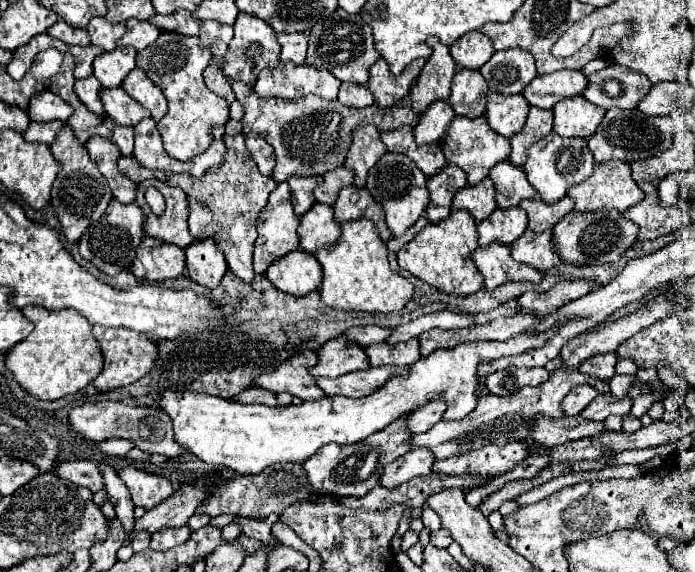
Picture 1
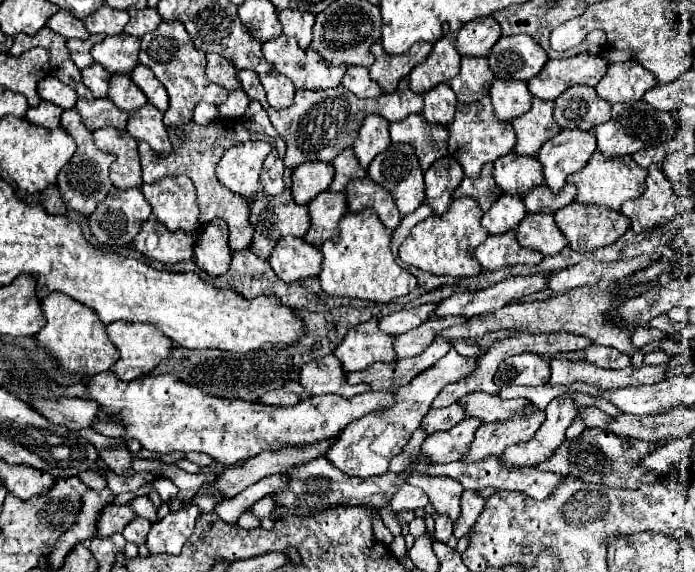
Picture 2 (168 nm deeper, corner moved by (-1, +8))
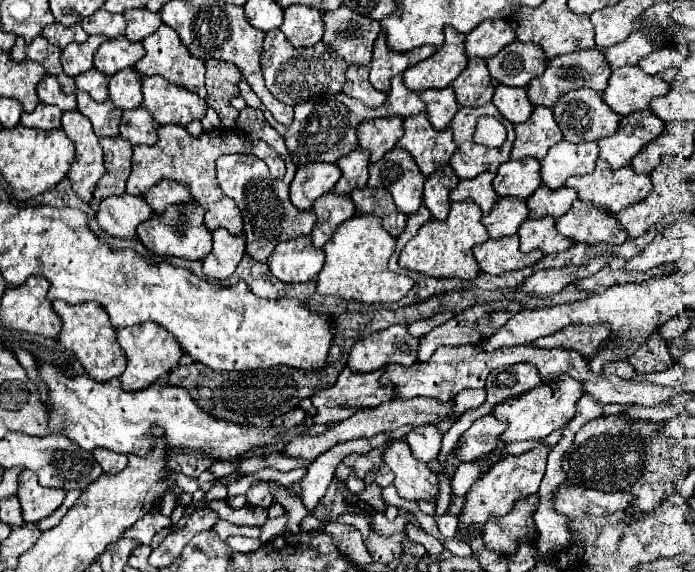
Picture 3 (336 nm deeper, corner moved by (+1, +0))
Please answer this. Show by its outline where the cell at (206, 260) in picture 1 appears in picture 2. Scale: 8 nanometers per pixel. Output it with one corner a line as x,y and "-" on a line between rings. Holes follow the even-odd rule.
210,222
198,234
194,246
194,262
208,276
220,276
228,270
232,250
228,246
228,228
224,222

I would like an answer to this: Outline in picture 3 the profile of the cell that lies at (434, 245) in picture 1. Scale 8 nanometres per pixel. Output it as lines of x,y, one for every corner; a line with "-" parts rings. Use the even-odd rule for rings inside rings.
462,200
452,202
450,214
446,220
428,220
418,234
402,248
398,264
406,270
414,270
432,278
462,278
474,280
478,276
478,262
472,256
472,248
488,240
488,232
482,224
482,212
474,202

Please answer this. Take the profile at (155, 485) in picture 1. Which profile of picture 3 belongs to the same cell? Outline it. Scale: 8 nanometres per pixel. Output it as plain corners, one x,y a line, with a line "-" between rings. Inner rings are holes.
96,448
92,452
92,456
96,458
96,462
102,466
102,470
106,474
118,474
120,470
126,468
128,464
128,458
124,454
116,454
112,450
102,450
102,448

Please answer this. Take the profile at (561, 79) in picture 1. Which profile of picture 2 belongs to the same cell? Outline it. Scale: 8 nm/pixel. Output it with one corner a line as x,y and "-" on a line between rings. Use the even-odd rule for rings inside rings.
578,54
564,60
548,60
542,72
528,82
528,90
534,98
554,100
576,84
596,86
606,74
606,68
608,64
600,56
588,54

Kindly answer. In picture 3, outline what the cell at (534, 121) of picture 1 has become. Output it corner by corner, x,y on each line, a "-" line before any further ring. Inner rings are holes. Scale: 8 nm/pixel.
536,106
532,116
526,122
516,124
514,128
516,128
516,140
512,148
514,160
522,160
528,156
542,160
548,148
562,140
562,132
554,122
552,108
546,106

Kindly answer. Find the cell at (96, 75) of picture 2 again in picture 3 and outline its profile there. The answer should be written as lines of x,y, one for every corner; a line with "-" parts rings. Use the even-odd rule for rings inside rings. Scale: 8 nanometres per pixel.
96,68
78,74
74,80
76,80
78,90
88,92
94,100
98,100
98,102
108,100
108,76
98,72

